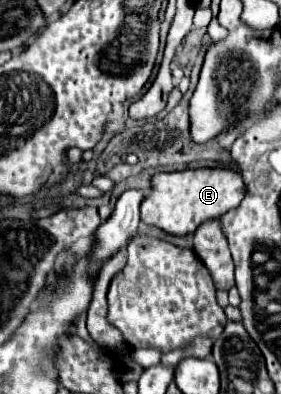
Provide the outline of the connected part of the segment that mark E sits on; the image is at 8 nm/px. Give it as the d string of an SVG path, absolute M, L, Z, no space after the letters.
M198 168L170 174L156 174L152 178L152 192L140 206L140 220L146 226L160 228L172 236L194 234L206 220L216 220L228 210L236 208L244 198L242 176L234 170L220 168Z

